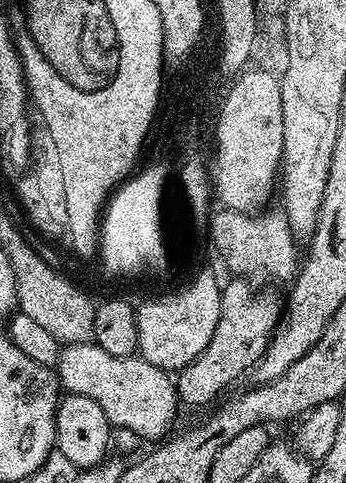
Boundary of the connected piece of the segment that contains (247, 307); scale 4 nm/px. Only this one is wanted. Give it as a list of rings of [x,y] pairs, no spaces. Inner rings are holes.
[[[232,279],[229,285],[223,286],[220,295],[220,318],[218,319],[218,327],[214,327],[214,335],[210,339],[210,343],[206,347],[206,351],[202,351],[202,355],[198,355],[198,359],[194,359],[194,363],[190,363],[186,368],[179,370],[176,382],[176,396],[181,402],[184,401],[188,405],[208,405],[223,389],[228,389],[240,376],[247,374],[255,369],[256,364],[263,359],[266,347],[272,342],[272,335],[276,332],[276,326],[280,323],[282,316],[282,305],[275,301],[270,294],[255,293],[251,289],[249,282],[244,279]]]

